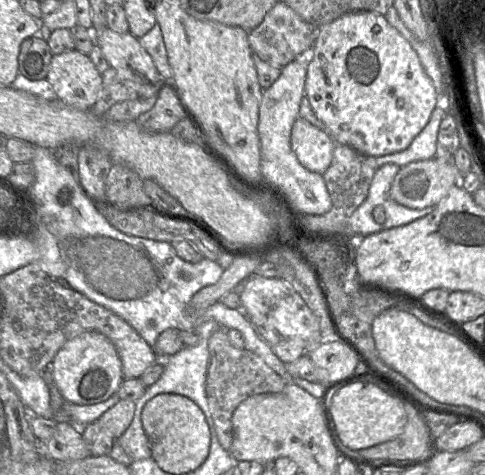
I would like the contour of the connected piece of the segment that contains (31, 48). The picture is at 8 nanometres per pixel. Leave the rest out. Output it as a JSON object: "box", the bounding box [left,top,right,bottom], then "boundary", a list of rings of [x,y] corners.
{"box":[19,35,53,80],"boundary":[[[39,35],[26,38],[20,45],[19,73],[29,80],[45,79],[52,57],[53,54],[46,40]]]}

